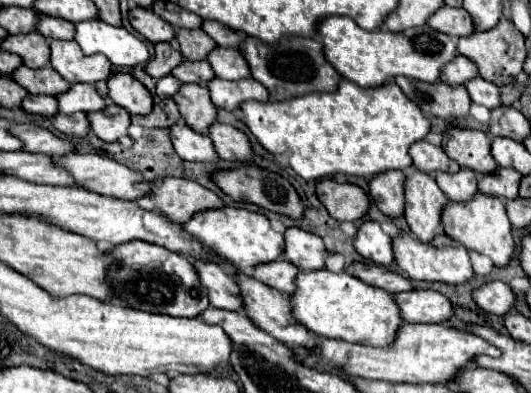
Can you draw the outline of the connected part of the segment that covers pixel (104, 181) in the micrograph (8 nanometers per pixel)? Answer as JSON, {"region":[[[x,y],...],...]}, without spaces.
{"region":[[[70,153],[70,157],[60,157],[58,165],[64,165],[64,169],[68,169],[74,179],[78,181],[78,185],[82,185],[84,189],[92,189],[100,195],[110,195],[116,199],[126,199],[126,201],[138,201],[140,197],[148,197],[152,193],[152,183],[146,181],[142,177],[142,173],[128,169],[126,165],[106,157],[106,155],[80,155],[80,153]]]}

